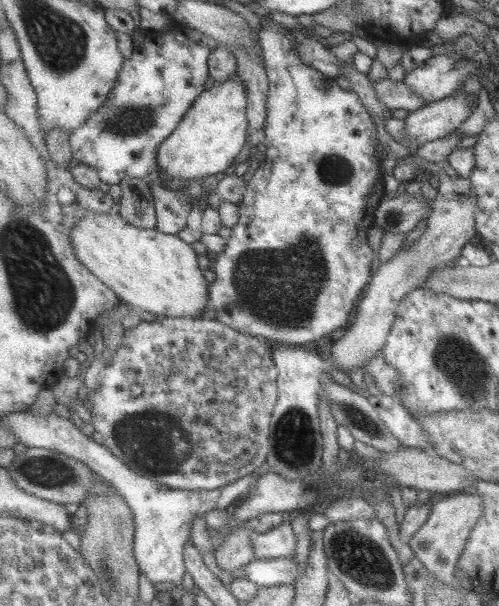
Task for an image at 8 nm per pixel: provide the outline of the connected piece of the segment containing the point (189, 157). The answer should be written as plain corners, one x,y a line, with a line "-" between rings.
239,72
224,83
215,82
197,103
190,108
183,122
176,128
158,153
160,168
172,178
192,180
224,172
244,150
249,133
249,96

